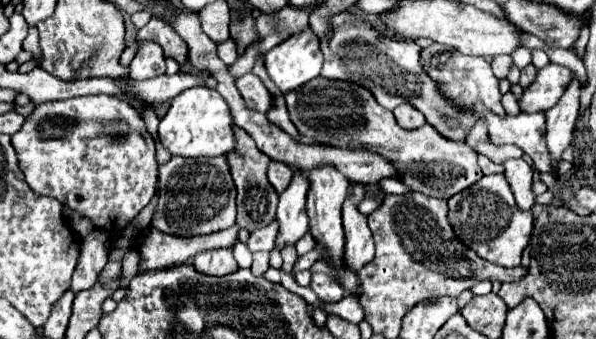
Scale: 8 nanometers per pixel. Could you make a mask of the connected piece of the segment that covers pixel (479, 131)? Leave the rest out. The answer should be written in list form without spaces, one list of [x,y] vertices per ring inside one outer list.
[[[480,121],[472,131],[470,131],[470,135],[468,135],[468,145],[476,145],[478,141],[488,141],[488,137],[486,137],[486,125]]]

